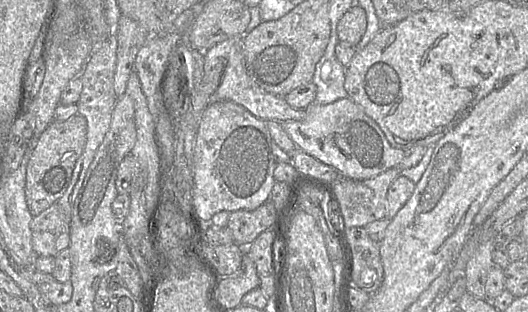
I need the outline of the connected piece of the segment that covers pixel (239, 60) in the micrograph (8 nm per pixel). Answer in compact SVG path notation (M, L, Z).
M241 38L230 51L222 79L214 93L214 100L233 101L243 106L252 115L264 121L301 121L306 117L305 109L302 110L291 107L285 101L284 97L262 90L251 80L245 67L245 60L241 50Z

